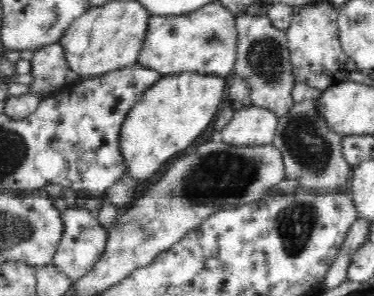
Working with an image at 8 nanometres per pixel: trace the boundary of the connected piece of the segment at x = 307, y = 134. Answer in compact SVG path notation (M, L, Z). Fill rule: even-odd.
M314 100L296 102L286 115L279 117L277 133L271 143L282 154L285 177L297 179L301 189L321 193L348 188L353 167L346 161L341 141L343 136L332 131L317 112Z

